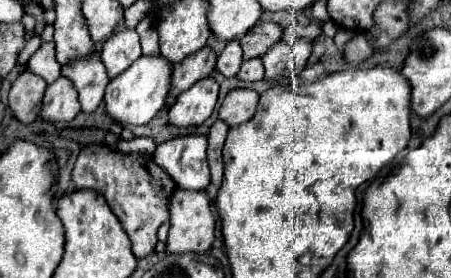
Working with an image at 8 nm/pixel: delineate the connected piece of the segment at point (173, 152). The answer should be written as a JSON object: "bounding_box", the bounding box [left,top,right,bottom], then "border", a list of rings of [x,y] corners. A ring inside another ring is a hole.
{"bounding_box":[154,136,210,192],"border":[[[180,136],[178,140],[168,140],[166,144],[160,144],[154,152],[154,162],[174,180],[176,188],[200,192],[210,184],[210,172],[206,164],[206,136]]]}

